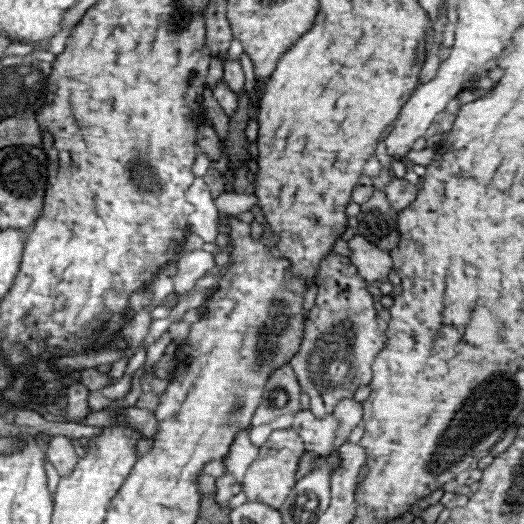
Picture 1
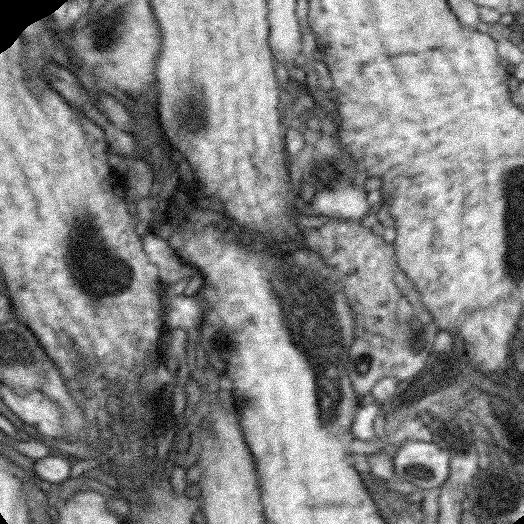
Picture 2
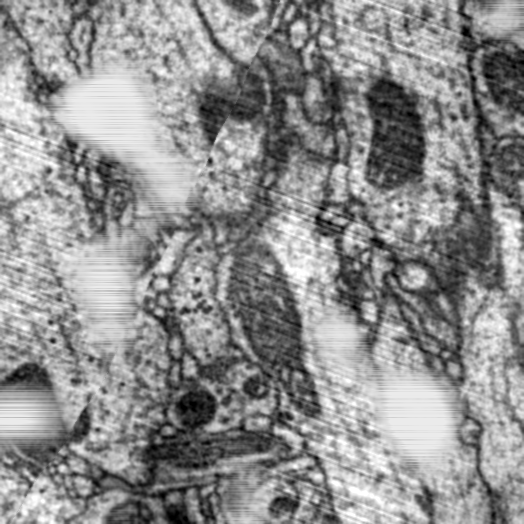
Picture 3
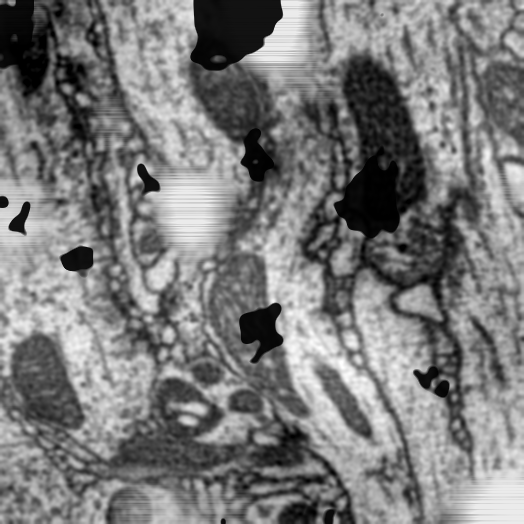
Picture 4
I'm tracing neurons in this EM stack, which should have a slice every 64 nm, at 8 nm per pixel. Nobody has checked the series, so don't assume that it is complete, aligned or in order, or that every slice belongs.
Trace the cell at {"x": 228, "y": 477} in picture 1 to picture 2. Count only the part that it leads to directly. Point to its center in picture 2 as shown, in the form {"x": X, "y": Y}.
{"x": 382, "y": 469}

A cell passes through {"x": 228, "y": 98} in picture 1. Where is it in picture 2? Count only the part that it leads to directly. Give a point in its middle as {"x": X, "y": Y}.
{"x": 119, "y": 143}

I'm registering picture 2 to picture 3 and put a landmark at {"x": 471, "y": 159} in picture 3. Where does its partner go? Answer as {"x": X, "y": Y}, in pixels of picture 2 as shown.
{"x": 40, "y": 321}

